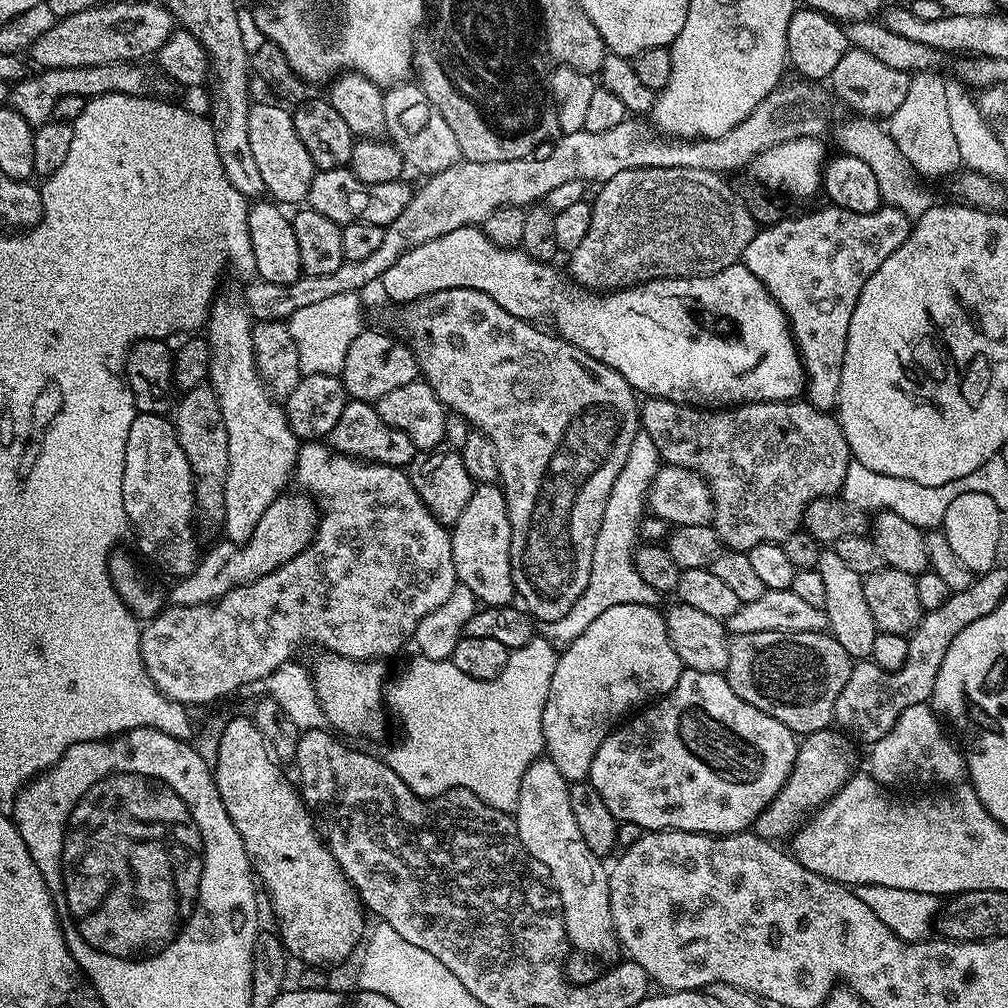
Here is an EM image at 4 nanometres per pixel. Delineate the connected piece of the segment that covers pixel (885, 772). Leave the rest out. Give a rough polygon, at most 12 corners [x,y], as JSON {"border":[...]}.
{"border":[[928,704],[910,706],[867,771],[888,784],[959,785],[964,754]]}

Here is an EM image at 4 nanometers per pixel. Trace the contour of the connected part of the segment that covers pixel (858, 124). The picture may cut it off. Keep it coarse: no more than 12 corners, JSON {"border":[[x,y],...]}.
{"border":[[872,118],[836,128],[847,155],[878,178],[881,201],[909,218],[932,207],[887,127]]}

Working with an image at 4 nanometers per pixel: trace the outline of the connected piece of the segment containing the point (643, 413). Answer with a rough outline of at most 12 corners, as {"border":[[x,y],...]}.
{"border":[[807,402],[640,404],[664,464],[712,491],[721,545],[801,531],[843,489],[839,419]]}

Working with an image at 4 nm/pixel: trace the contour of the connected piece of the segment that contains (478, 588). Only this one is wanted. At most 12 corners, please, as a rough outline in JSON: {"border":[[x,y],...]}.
{"border":[[476,484],[451,525],[456,579],[512,604],[503,487]]}

